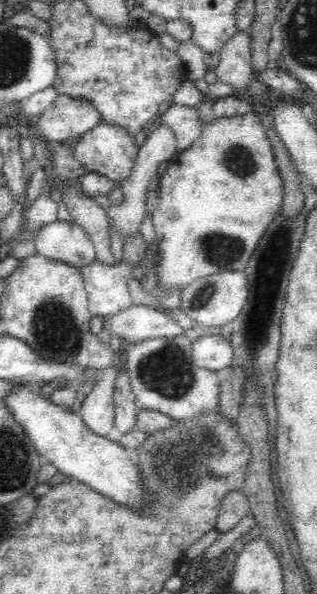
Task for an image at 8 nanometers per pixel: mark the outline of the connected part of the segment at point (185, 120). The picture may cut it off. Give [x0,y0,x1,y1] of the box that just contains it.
[158,104,204,153]

